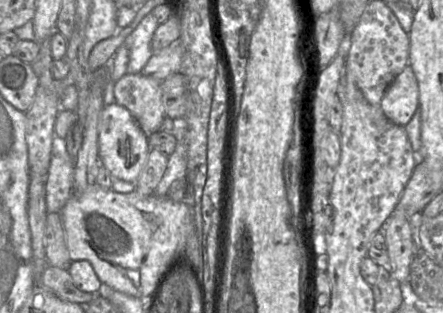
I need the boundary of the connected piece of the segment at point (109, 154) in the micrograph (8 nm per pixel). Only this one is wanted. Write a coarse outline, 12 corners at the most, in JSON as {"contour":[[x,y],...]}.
{"contour":[[118,103],[99,115],[100,164],[135,183],[150,146]]}

